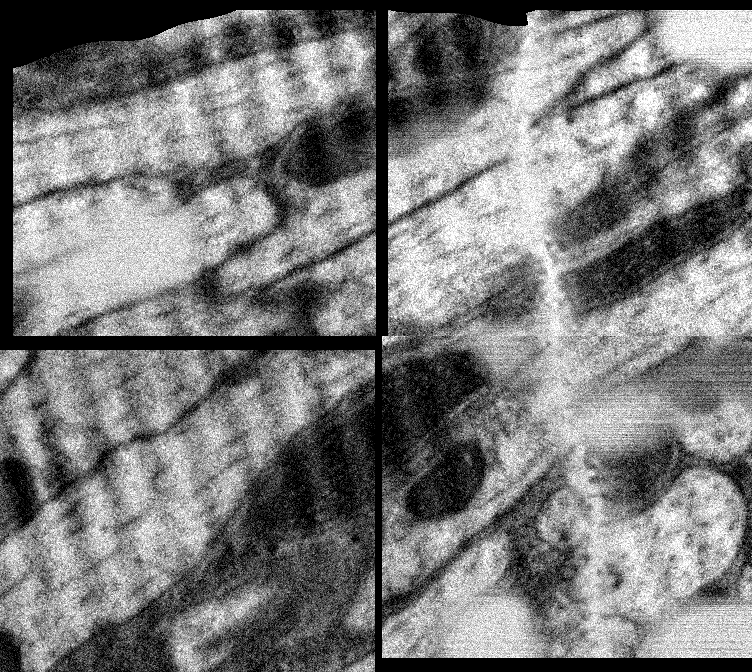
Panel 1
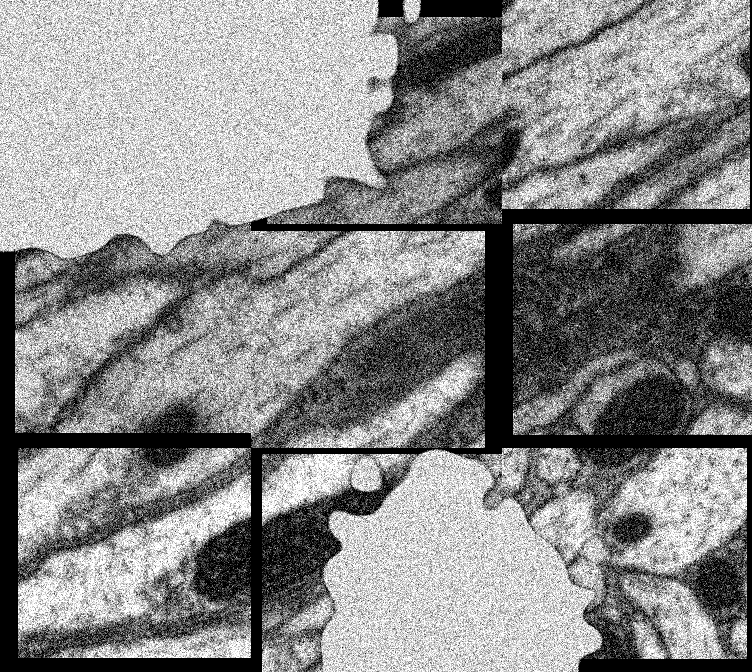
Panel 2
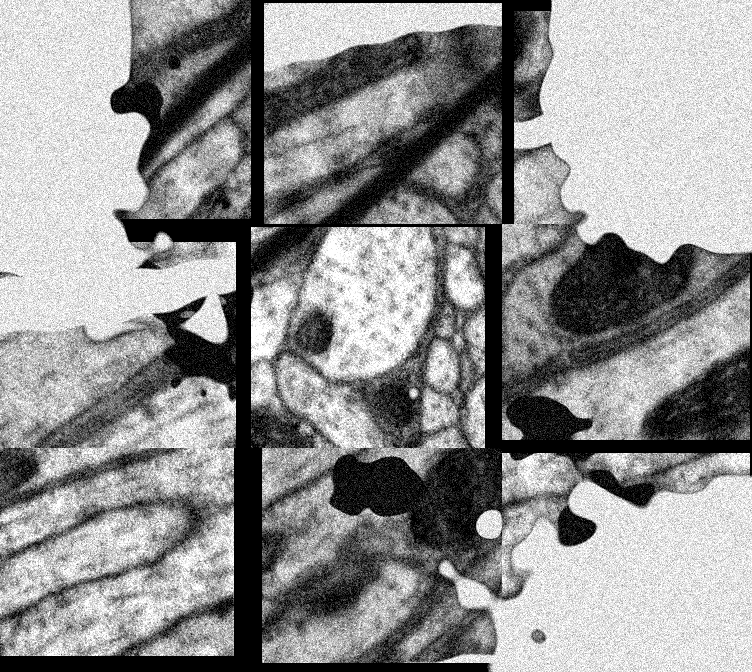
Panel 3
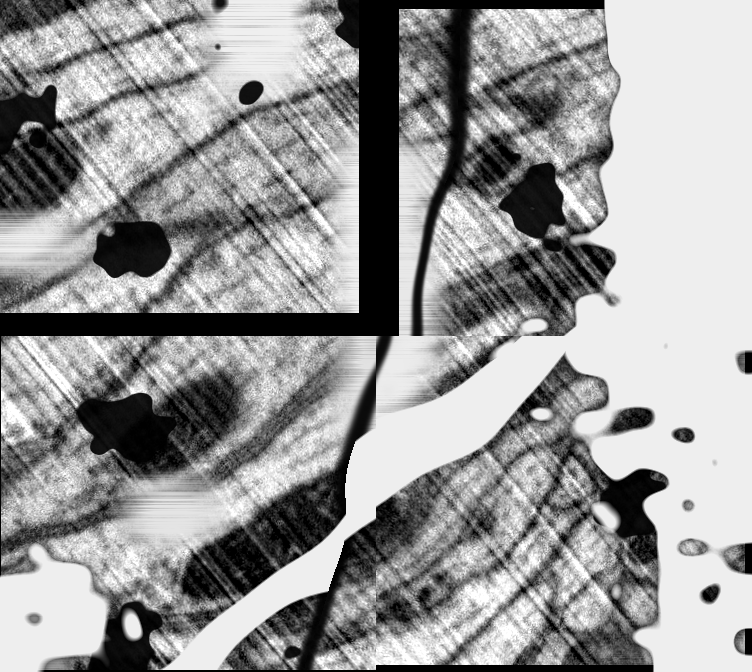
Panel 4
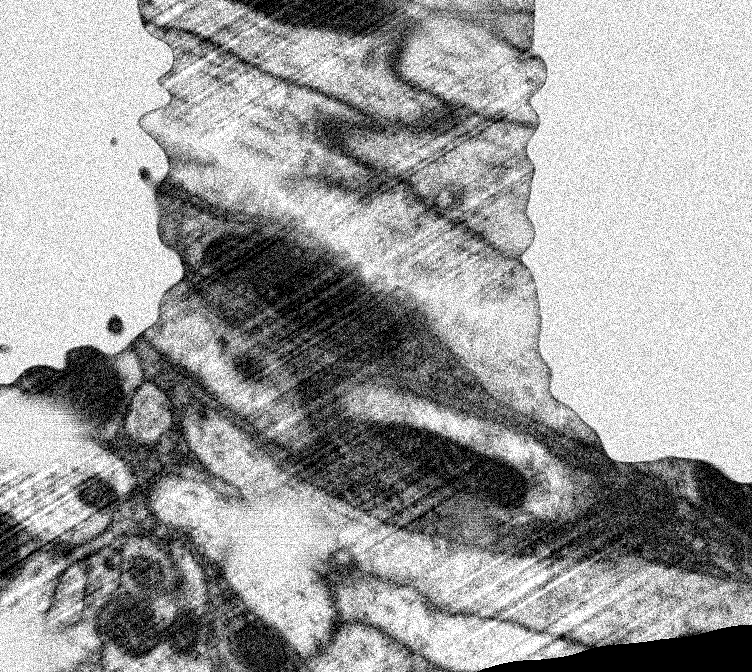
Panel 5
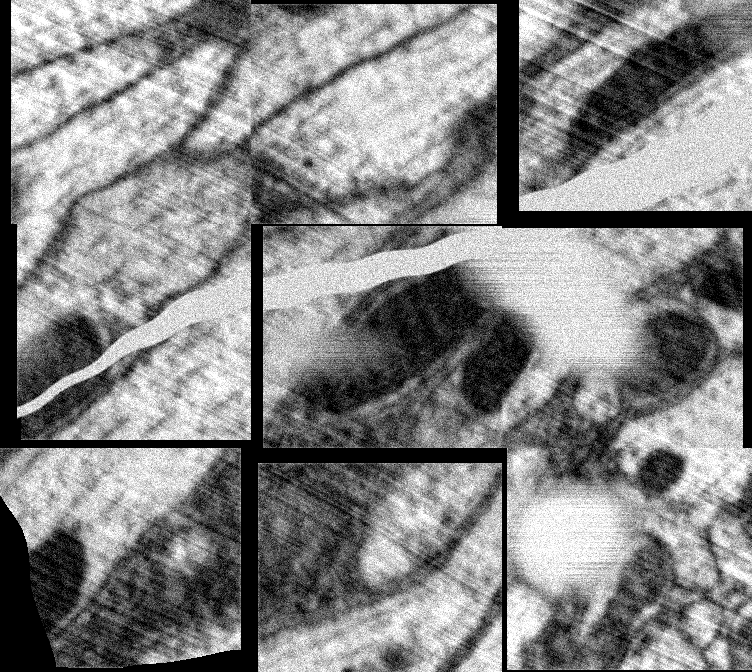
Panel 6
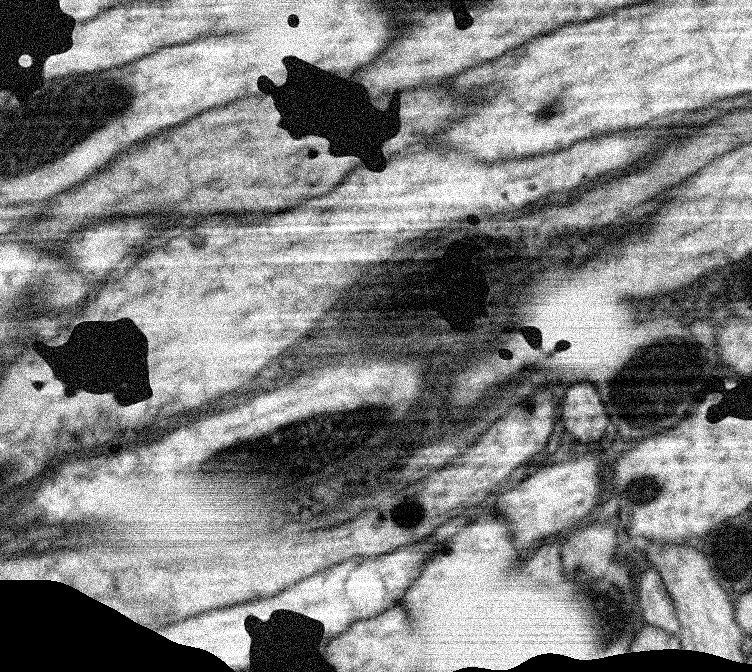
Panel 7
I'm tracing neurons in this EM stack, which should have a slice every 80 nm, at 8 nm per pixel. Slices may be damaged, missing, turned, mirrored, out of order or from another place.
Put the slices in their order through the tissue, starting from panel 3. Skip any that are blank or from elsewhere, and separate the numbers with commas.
3, 4, 2, 7, 5, 1, 6

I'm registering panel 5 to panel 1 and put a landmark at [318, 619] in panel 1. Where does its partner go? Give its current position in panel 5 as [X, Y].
[388, 464]

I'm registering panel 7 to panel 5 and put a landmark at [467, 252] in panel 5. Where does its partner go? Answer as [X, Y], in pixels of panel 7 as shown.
[282, 234]

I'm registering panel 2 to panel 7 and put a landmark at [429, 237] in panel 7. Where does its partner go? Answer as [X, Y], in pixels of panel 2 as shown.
[371, 320]

